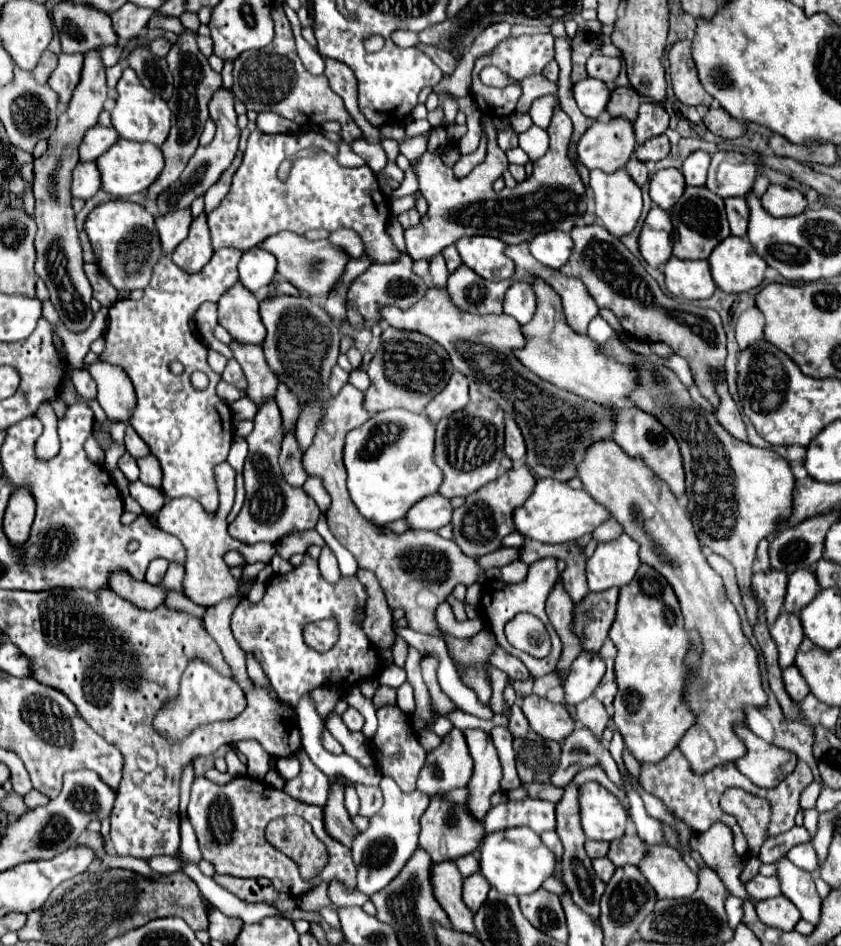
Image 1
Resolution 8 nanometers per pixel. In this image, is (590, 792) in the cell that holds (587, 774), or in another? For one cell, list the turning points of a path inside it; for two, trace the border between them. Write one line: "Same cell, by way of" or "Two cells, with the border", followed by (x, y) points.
Two cells, with the border (579, 788), (585, 782), (598, 782), (606, 787), (606, 789), (609, 789), (621, 801), (624, 809), (628, 812)

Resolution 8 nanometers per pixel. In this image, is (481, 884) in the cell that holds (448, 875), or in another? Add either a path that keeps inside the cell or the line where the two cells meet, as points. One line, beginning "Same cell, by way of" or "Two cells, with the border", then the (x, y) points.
Two cells, with the border (465, 878), (463, 880), (463, 887), (461, 892), (462, 901), (464, 901), (466, 907), (468, 907), (468, 909), (470, 911), (473, 911), (475, 914)

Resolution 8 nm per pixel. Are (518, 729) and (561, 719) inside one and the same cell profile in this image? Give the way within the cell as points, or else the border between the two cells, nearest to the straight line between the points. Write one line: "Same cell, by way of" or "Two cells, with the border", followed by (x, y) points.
Two cells, with the border (519, 703), (522, 708), (522, 711), (524, 712), (524, 715), (526, 716), (526, 719), (528, 719), (530, 729)

